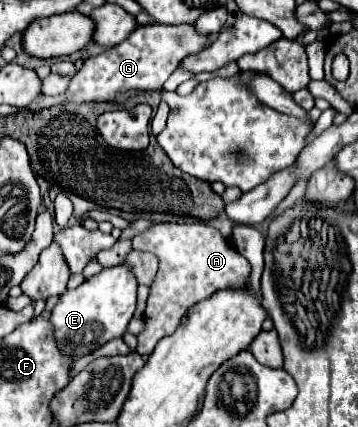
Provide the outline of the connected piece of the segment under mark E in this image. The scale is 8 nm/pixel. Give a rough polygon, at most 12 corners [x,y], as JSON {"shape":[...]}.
{"shape":[[125,265],[67,289],[51,311],[61,355],[127,331],[137,281]]}

